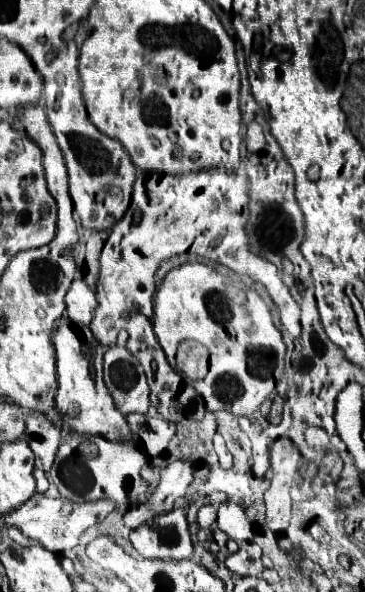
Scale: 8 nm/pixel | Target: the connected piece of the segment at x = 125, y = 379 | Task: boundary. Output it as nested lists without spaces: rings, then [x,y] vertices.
[[[117,344],[107,348],[103,376],[119,412],[147,412],[149,386],[145,380],[145,372],[125,346]]]

